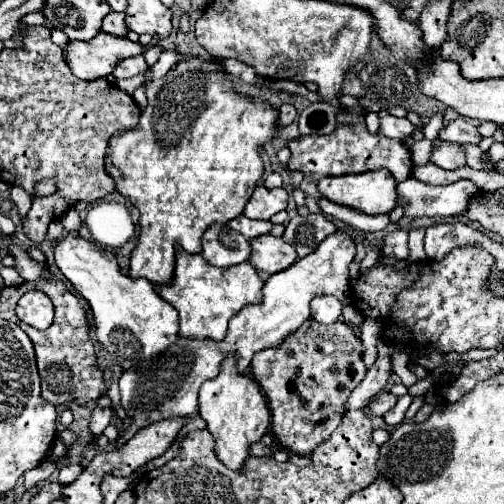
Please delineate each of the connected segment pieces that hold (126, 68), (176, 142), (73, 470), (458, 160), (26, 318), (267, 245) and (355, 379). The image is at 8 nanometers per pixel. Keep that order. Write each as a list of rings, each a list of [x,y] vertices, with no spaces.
[[[131,56],[131,58],[121,60],[117,64],[117,68],[113,70],[113,74],[115,74],[115,78],[133,78],[133,76],[143,74],[147,70],[149,70],[149,66],[143,56]]]
[[[187,56],[163,78],[147,84],[147,100],[149,102],[137,124],[139,128],[111,136],[107,148],[107,172],[115,178],[117,192],[127,196],[141,210],[139,244],[131,252],[129,274],[153,284],[167,284],[171,268],[175,268],[177,246],[197,254],[207,224],[227,224],[243,212],[257,180],[263,176],[261,148],[279,136],[281,124],[275,106],[235,90],[235,84],[223,68],[223,60],[217,58],[205,60],[199,56]]]
[[[69,464],[69,466],[65,466],[65,468],[59,470],[57,482],[59,484],[71,484],[79,476],[79,472],[81,472],[81,466],[79,464]]]
[[[447,142],[441,148],[433,148],[431,162],[445,170],[455,170],[455,168],[467,164],[463,150],[459,148],[459,144],[453,144],[453,142]]]
[[[29,290],[17,302],[17,316],[21,322],[45,330],[53,322],[53,304],[41,290]]]
[[[263,234],[251,240],[249,264],[259,272],[265,274],[281,272],[283,268],[289,268],[289,264],[293,264],[295,260],[297,260],[297,252],[291,248],[291,244],[283,242],[283,238]]]
[[[307,318],[279,346],[259,350],[251,360],[253,378],[269,398],[271,432],[277,444],[297,456],[309,456],[341,424],[353,388],[365,376],[361,340],[347,324],[321,324]]]

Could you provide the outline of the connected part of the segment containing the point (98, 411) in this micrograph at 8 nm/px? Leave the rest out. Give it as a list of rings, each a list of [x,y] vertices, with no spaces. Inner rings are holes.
[[[95,408],[93,410],[93,416],[91,416],[91,422],[89,422],[89,430],[91,434],[101,434],[109,422],[111,422],[111,416],[113,416],[113,410],[111,408]]]

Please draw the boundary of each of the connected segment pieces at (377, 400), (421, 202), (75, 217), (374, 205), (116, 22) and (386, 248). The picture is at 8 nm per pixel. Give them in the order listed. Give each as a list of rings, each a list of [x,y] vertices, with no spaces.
[[[381,392],[363,410],[369,412],[371,416],[383,416],[387,410],[395,406],[395,402],[397,402],[397,396],[393,396],[391,392]]]
[[[411,176],[397,184],[397,204],[403,206],[405,218],[459,216],[467,198],[477,190],[479,188],[471,180],[459,180],[449,186],[433,186]]]
[[[69,210],[69,212],[65,212],[65,216],[61,218],[61,224],[65,226],[65,230],[67,232],[77,232],[79,230],[79,226],[81,226],[81,218],[79,218],[79,214],[77,214],[77,210]]]
[[[373,170],[363,174],[345,174],[345,176],[325,176],[317,182],[317,190],[323,198],[359,210],[369,216],[389,214],[395,208],[395,180],[387,170]]]
[[[111,11],[105,20],[103,20],[103,32],[107,34],[113,34],[113,36],[125,36],[127,34],[127,25],[125,23],[125,13],[124,12],[114,12]]]
[[[395,230],[383,236],[383,256],[385,258],[397,258],[397,260],[407,260],[409,250],[407,250],[407,232]]]

